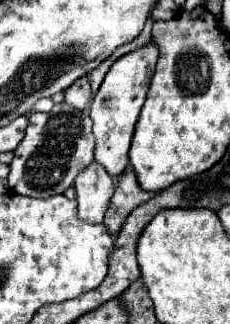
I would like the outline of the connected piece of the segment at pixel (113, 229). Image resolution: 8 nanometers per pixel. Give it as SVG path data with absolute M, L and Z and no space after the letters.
M127 171L119 183L117 183L117 189L111 197L111 205L109 205L109 211L105 215L105 225L109 229L111 235L117 235L127 219L127 215L141 203L147 203L153 195L149 195L147 191L143 191L133 175L133 171Z

